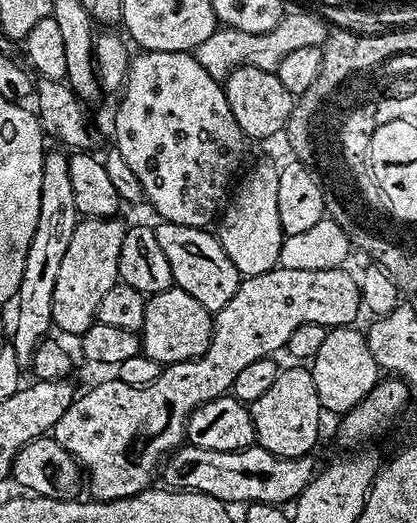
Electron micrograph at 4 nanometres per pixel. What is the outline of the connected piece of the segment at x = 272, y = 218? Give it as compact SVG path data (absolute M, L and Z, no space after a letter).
M275 165L254 167L244 179L239 179L240 187L238 182L219 219L218 237L222 248L242 276L274 270L280 262L280 249L286 235L282 220L278 220L279 175Z

